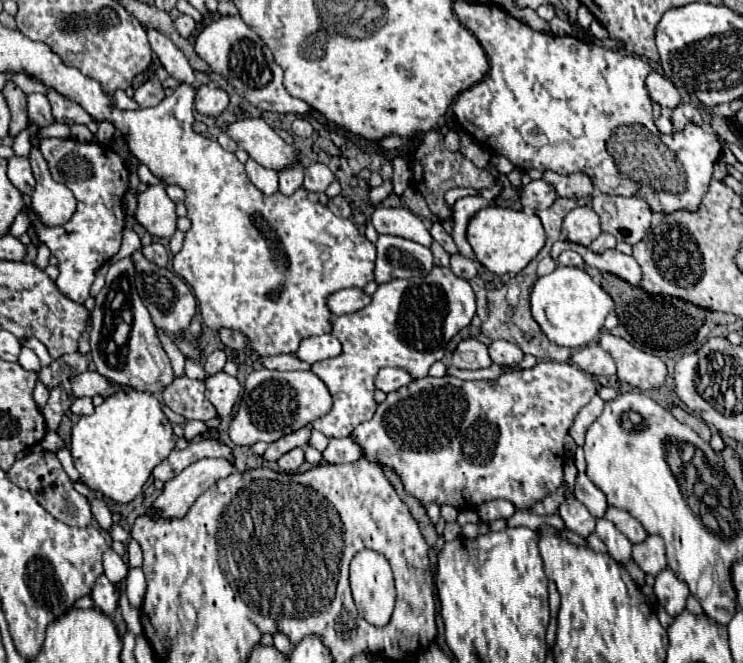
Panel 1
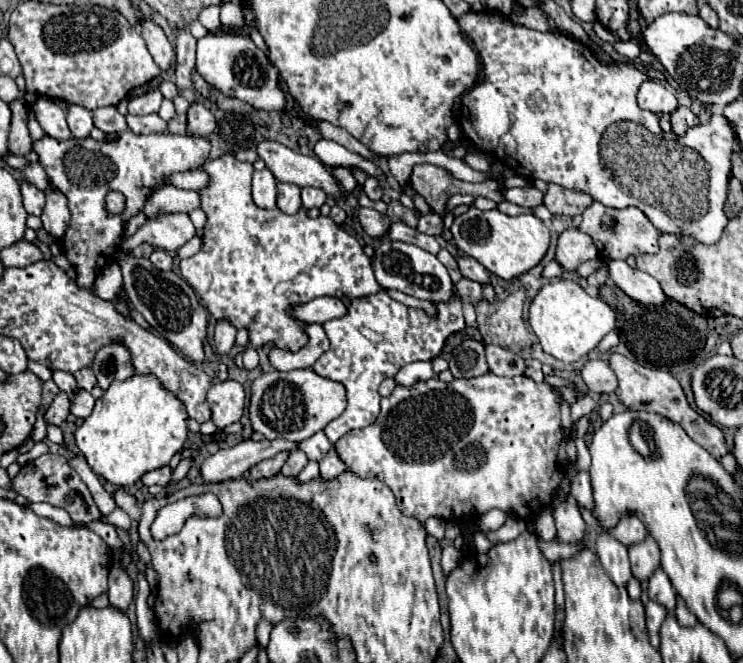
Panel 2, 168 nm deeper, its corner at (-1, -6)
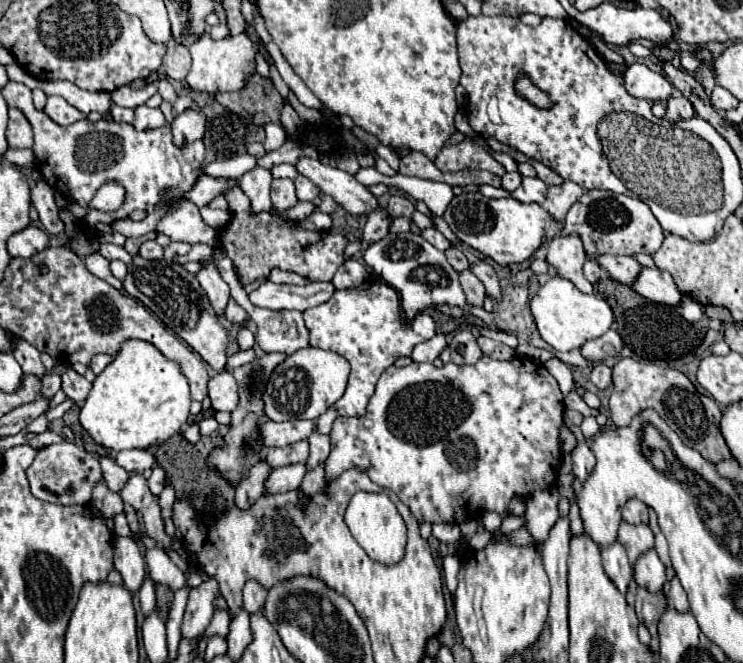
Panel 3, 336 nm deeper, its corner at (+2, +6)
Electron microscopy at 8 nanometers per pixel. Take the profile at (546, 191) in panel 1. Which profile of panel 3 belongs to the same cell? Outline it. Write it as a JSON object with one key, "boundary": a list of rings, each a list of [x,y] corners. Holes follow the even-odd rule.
{"boundary":[[[506,172],[506,174],[502,176],[502,188],[508,190],[508,192],[514,192],[514,190],[520,186],[520,182],[522,182],[520,172]]]}

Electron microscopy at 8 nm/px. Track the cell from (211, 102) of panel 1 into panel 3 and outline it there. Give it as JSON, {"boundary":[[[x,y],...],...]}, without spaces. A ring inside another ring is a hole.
{"boundary":[[[186,110],[174,118],[170,128],[174,144],[178,148],[184,148],[186,144],[192,144],[204,136],[204,114],[200,110]]]}

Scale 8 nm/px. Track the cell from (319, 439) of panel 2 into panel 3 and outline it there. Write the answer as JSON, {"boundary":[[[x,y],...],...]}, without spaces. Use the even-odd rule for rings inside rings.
{"boundary":[[[314,432],[310,438],[310,458],[306,462],[306,470],[314,470],[318,464],[326,462],[328,454],[330,454],[330,438],[320,434],[320,432]]]}

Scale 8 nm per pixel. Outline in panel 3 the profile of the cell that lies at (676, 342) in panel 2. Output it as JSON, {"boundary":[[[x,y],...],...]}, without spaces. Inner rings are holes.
{"boundary":[[[612,278],[600,280],[596,286],[598,294],[608,300],[610,308],[614,310],[616,324],[618,324],[618,334],[622,336],[624,344],[638,354],[644,360],[650,362],[672,362],[682,356],[688,356],[696,352],[696,348],[704,342],[704,336],[708,332],[708,316],[704,316],[698,322],[688,322],[682,316],[680,308],[648,302],[644,296],[634,292],[630,286],[614,282]]]}

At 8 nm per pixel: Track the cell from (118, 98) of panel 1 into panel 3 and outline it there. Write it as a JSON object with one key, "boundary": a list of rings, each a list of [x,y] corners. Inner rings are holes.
{"boundary":[[[148,106],[136,108],[136,120],[134,120],[136,130],[148,130],[148,128],[160,128],[160,126],[166,126],[166,118],[160,112],[160,108],[148,108]]]}

